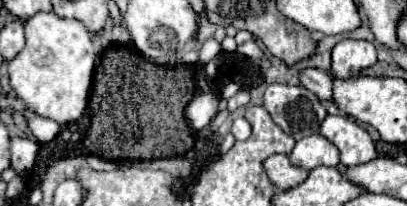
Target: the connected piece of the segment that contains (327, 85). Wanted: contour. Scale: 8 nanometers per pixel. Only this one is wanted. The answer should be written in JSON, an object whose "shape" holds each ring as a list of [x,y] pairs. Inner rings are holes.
{"shape":[[[316,67],[300,69],[298,79],[300,79],[300,85],[306,87],[308,91],[312,91],[316,97],[332,99],[332,79],[328,77],[326,71],[316,69]]]}

